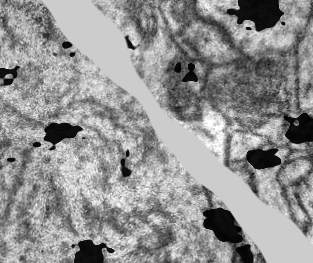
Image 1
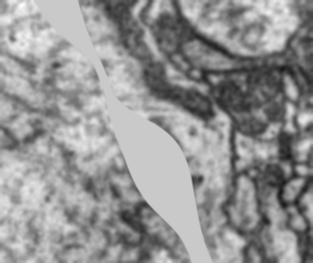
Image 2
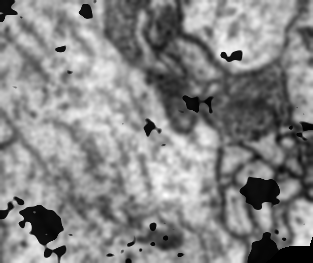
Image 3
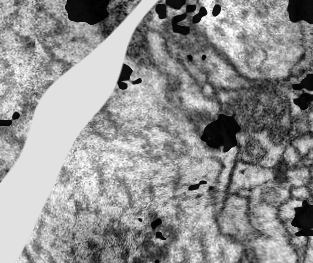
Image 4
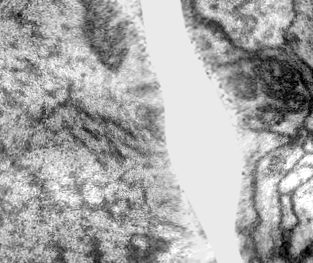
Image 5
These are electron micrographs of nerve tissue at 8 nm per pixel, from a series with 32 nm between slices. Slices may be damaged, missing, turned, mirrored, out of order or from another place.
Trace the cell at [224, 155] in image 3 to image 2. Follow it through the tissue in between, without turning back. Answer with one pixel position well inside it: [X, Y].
[248, 151]

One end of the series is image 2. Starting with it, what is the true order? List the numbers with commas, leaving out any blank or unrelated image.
2, 4, 5, 1, 3

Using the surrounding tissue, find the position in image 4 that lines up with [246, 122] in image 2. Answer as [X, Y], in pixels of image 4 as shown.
[249, 150]

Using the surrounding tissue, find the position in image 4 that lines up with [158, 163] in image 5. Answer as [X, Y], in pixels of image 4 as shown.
[205, 166]

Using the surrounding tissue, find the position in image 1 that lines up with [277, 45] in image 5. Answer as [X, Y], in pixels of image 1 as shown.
[282, 48]

